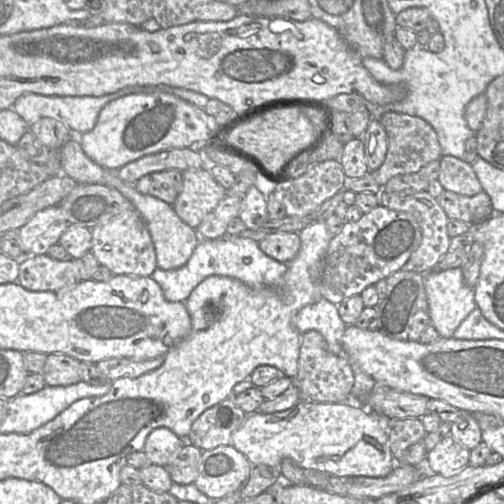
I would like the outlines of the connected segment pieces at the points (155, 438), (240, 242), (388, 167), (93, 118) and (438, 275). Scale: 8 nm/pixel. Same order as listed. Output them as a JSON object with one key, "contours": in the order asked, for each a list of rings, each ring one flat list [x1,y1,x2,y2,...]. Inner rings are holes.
{"contours":[[[166,427,154,429,147,437,143,451,150,463,166,466,179,453,184,440]],[[226,236,217,239,200,239,188,262,180,268,162,270,157,267,151,274,161,287,169,302,182,302,209,276,227,276,237,279,251,287,270,287,277,285,288,269,288,264,267,256,252,239]],[[387,112,380,117,379,121,387,133,388,148,382,166,370,173,381,187,384,187,392,177,416,173,442,157,437,134,424,119,404,113]],[[160,84,151,86,126,87,117,92,113,92,104,96,45,96,39,94,24,94,14,102,13,107,10,109,16,111,30,126,42,118,54,118,64,123,75,135,82,135,93,130,100,112,108,103,112,102,113,100,131,94,154,93,169,93,200,108,205,108,210,100,207,96,196,93,192,90]],[[461,267,430,270,425,274,431,325,440,337,453,337,462,321,477,307,474,289,466,285]]]}

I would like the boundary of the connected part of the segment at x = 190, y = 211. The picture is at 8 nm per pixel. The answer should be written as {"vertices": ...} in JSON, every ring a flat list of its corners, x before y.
{"vertices":[[208,168,183,171,182,177,182,190,172,206,184,223,196,229,204,217,226,197,226,189,214,179]]}

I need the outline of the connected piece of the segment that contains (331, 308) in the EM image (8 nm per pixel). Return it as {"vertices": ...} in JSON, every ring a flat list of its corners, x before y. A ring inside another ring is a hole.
{"vertices":[[321,297,317,302,303,307,295,316,294,324,301,334,310,330,319,332,331,353,345,356,341,339,348,325,340,317,338,305]]}

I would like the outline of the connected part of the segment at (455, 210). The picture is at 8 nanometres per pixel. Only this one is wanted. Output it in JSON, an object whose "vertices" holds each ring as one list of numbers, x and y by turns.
{"vertices":[[445,190,437,200,449,220,461,220,471,226,481,223,495,213,492,201,484,190,474,196]]}

